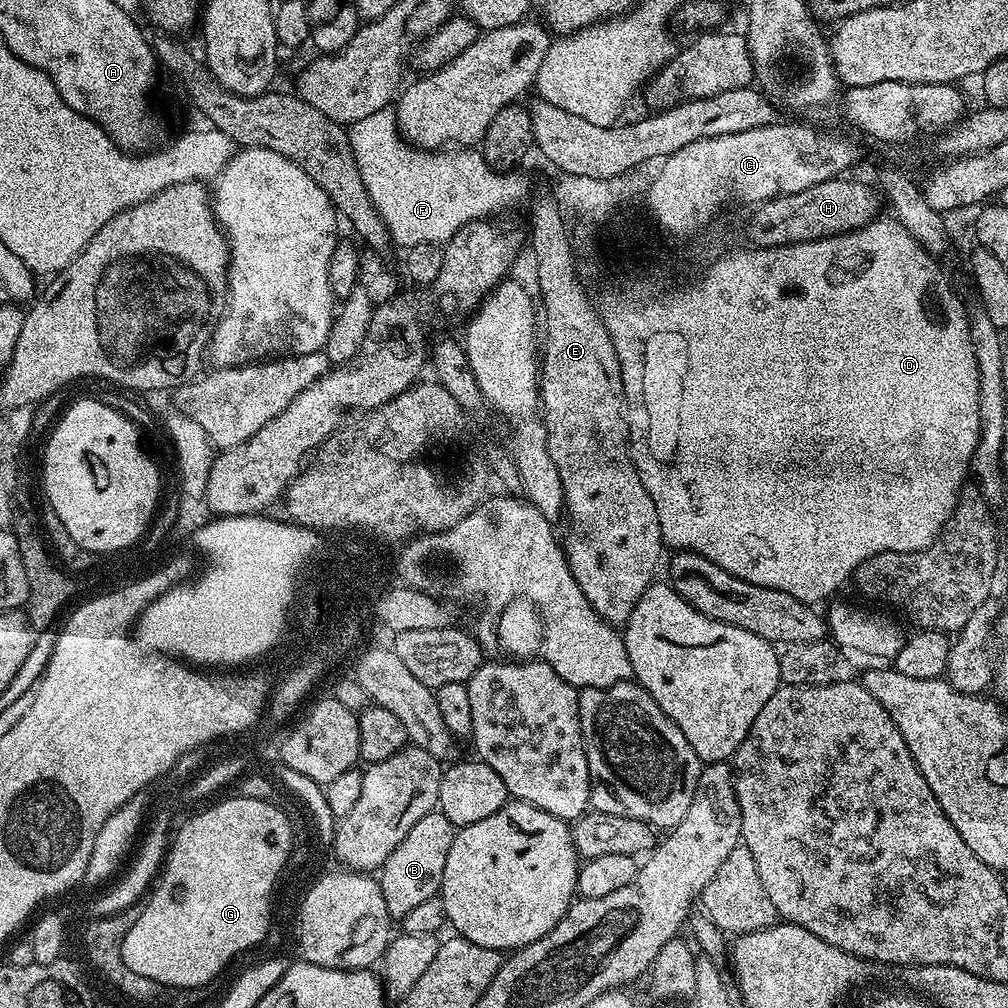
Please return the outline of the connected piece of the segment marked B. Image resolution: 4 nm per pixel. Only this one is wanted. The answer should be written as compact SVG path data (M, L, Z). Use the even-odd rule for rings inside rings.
M439 810L414 822L410 834L402 838L398 850L391 852L378 870L378 883L382 890L382 898L386 901L389 917L403 918L421 902L438 895L442 886L442 870L446 870L446 858L450 854L450 846L454 843L457 831L456 825Z

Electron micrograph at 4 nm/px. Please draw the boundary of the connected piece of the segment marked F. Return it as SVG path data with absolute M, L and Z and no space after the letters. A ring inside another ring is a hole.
M386 107L382 110L378 110L375 114L370 114L367 118L362 118L356 124L351 125L349 129L349 135L351 140L351 146L355 154L355 160L361 172L362 180L365 188L367 188L368 194L371 196L371 200L378 211L378 214L383 218L391 236L391 241L396 245L404 247L404 250L411 250L415 247L421 247L422 245L429 244L432 246L438 246L436 244L446 244L449 240L452 240L453 236L457 232L468 224L477 223L484 219L490 218L492 214L496 214L502 210L508 210L518 205L526 196L530 194L530 188L528 192L527 180L518 175L518 172L510 170L497 170L493 168L484 160L483 153L476 148L460 148L457 150L425 150L411 145L407 140L400 135L399 128L396 125L396 112L393 107Z

